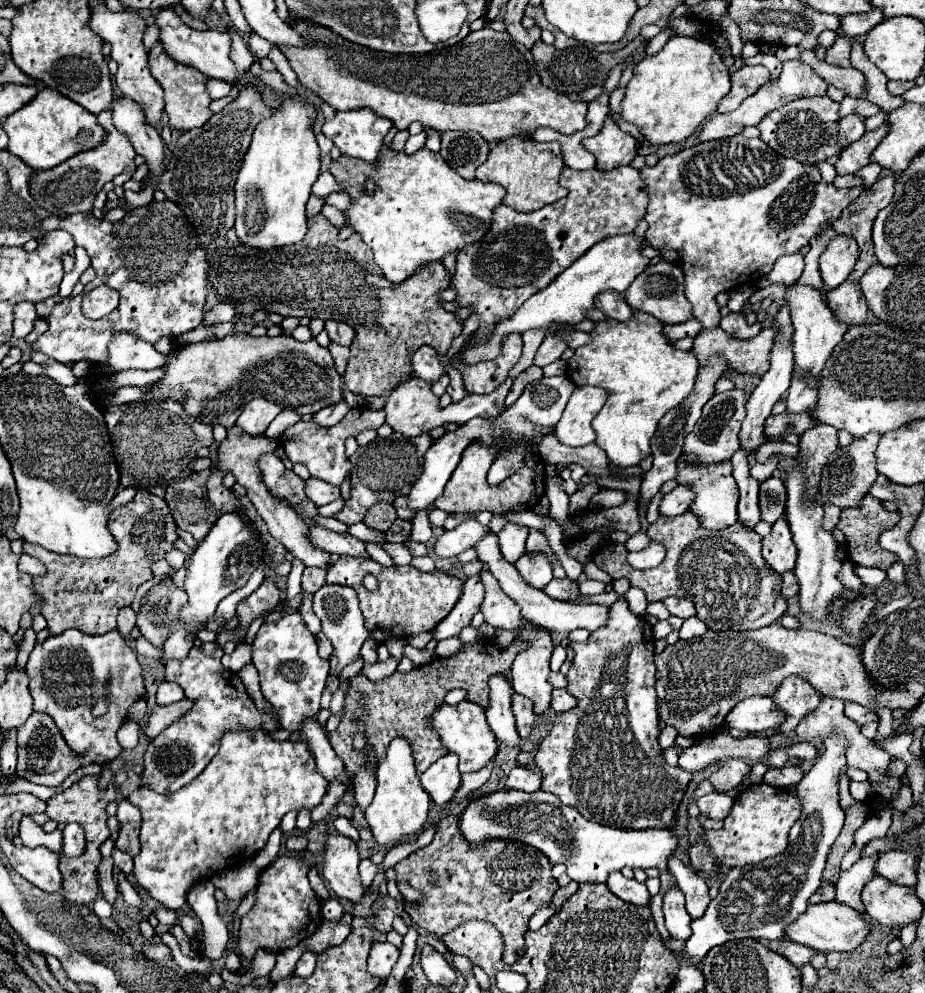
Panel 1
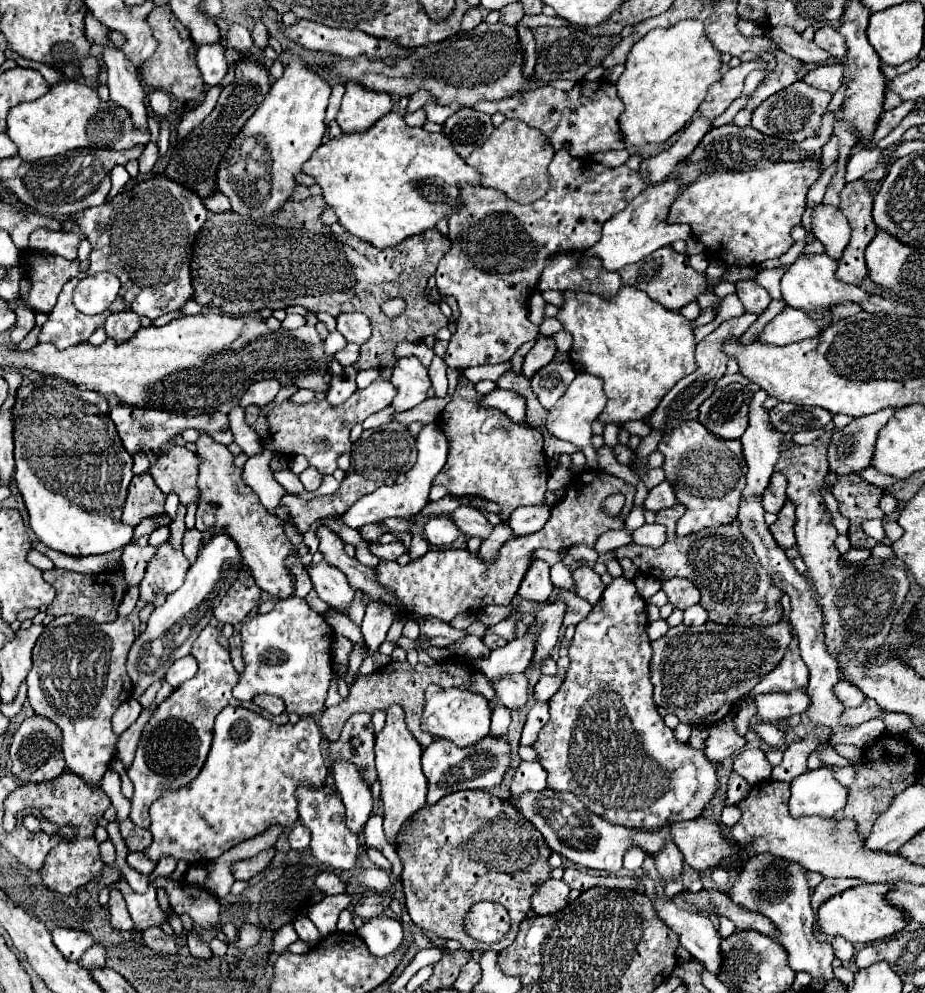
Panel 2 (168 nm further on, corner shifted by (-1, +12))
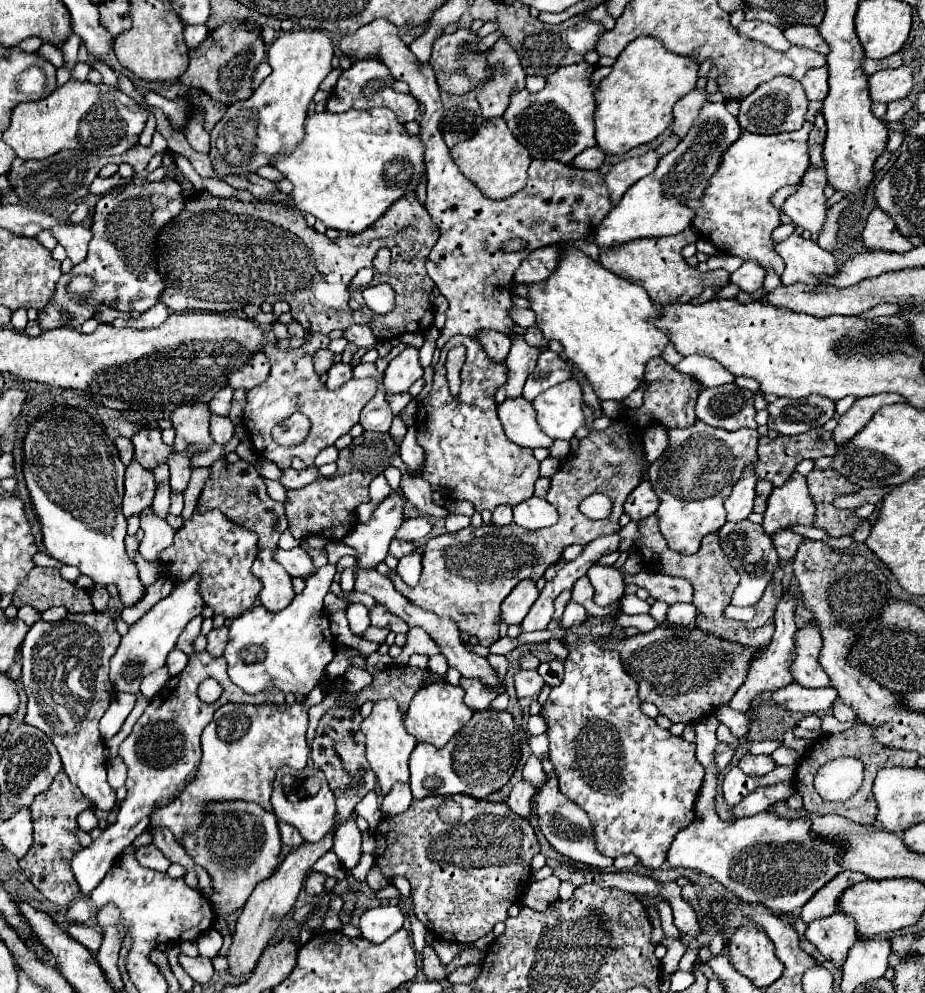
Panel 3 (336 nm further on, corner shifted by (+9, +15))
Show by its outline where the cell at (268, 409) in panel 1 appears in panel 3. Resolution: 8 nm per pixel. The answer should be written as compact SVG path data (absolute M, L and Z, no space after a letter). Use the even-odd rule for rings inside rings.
M259 351L255 353L255 357L251 357L251 361L247 361L247 365L243 365L243 369L231 373L229 385L233 389L253 389L261 385L267 379L267 375L269 375L269 361L267 355Z

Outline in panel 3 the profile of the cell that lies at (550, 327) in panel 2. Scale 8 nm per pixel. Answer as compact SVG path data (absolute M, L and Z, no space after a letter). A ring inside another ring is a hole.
M515 307L515 313L511 313L511 317L515 317L515 323L521 327L531 327L535 325L535 313L531 309L521 309Z

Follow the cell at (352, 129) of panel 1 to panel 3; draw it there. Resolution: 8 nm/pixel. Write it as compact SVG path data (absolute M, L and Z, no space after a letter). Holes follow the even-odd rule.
M363 59L363 61L355 61L351 65L351 69L343 71L343 75L339 77L329 101L327 101L327 111L331 113L343 113L349 109L373 109L373 107L387 107L395 113L395 117L401 123L407 121L417 121L421 117L421 109L419 109L419 101L415 101L411 95L407 93L397 93L391 85L393 85L393 77L391 71L387 69L387 65L383 65L383 61L375 61L373 59Z

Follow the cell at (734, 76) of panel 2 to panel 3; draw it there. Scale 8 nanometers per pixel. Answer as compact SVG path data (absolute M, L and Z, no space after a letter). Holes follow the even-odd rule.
M691 91L685 97L681 97L679 103L673 107L673 135L683 139L687 131L691 129L695 117L699 115L701 105L707 103L707 93L705 91Z

